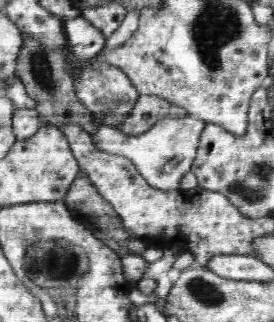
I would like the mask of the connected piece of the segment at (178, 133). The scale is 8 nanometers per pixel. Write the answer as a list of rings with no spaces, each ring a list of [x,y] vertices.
[[[188,115],[182,119],[165,119],[153,125],[149,131],[141,135],[125,135],[123,132],[100,125],[95,134],[91,134],[92,142],[101,151],[111,152],[130,159],[137,171],[151,184],[161,191],[177,191],[183,175],[192,168],[196,158],[200,135],[206,122]]]

